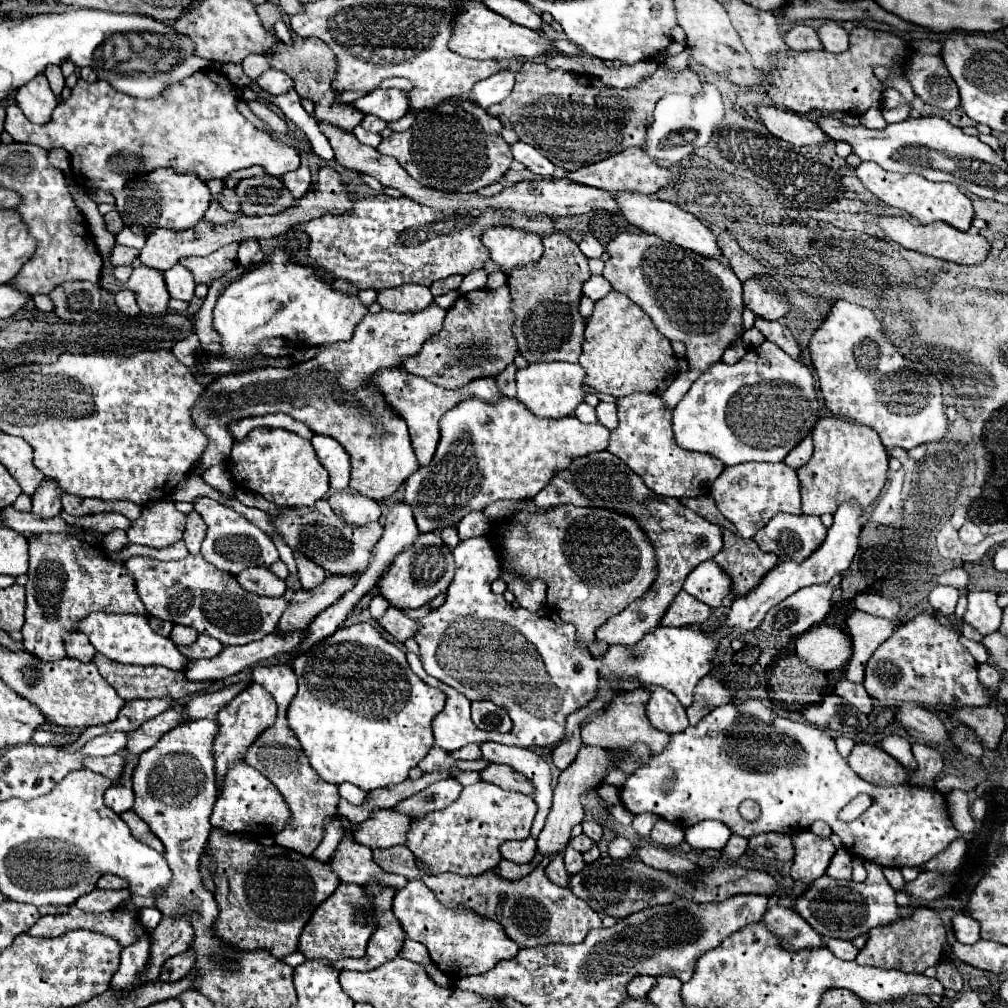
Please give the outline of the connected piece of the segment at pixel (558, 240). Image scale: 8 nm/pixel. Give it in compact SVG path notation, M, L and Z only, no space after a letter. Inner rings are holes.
M554 234L542 240L544 254L536 266L524 266L524 270L514 270L508 276L508 286L512 294L512 306L516 314L514 336L520 354L530 362L578 362L584 342L584 318L580 316L578 304L582 296L582 286L590 278L588 258L580 252L578 244L566 234Z

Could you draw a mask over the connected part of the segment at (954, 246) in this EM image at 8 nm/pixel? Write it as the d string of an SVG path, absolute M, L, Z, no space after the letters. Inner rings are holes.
M882 216L882 218L874 218L876 226L880 226L880 232L884 238L896 242L898 246L906 248L906 250L916 250L920 254L932 256L932 258L940 258L940 260L948 260L948 262L956 262L956 264L980 264L986 254L988 254L988 240L982 238L980 234L970 234L970 232L960 232L944 222L934 222L934 224L916 224L912 220L906 220L902 216Z

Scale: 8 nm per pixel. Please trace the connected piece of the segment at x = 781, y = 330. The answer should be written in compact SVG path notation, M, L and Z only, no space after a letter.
M756 318L754 324L768 342L774 342L776 346L780 346L786 354L792 354L792 358L800 358L800 348L796 344L796 340L792 338L792 332L782 326L778 320L764 320L764 318Z

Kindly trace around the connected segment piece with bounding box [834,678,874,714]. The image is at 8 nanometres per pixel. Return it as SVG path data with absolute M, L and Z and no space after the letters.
M842 678L842 680L838 680L834 684L834 692L838 696L842 696L848 704L856 706L860 712L864 712L864 714L872 712L872 706L874 706L872 698L868 696L868 692L866 692L866 688L862 684L856 684L856 682L850 682L850 680Z

